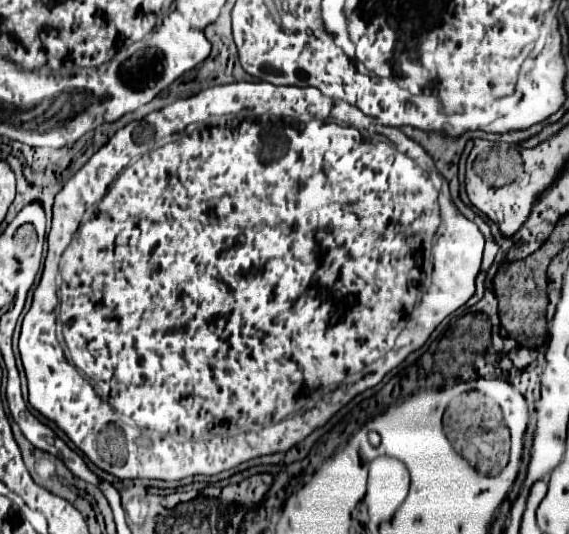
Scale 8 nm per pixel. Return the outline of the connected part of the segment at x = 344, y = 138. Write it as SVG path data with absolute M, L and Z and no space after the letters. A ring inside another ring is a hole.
M234 82L202 90L190 98L180 98L162 110L150 112L142 120L130 122L56 194L42 280L34 290L32 308L24 316L20 332L20 356L30 392L28 402L40 414L56 422L98 468L120 480L180 480L194 474L218 474L256 456L290 450L314 428L326 424L328 418L356 394L376 386L410 352L418 350L448 314L466 304L474 294L484 236L478 226L454 206L448 182L434 167L432 157L422 146L398 128L382 126L374 118L360 114L354 106L348 106L348 102L322 96L316 88ZM88 210L92 218L82 224ZM314 390L322 390L322 398L312 408L302 410L304 398Z

